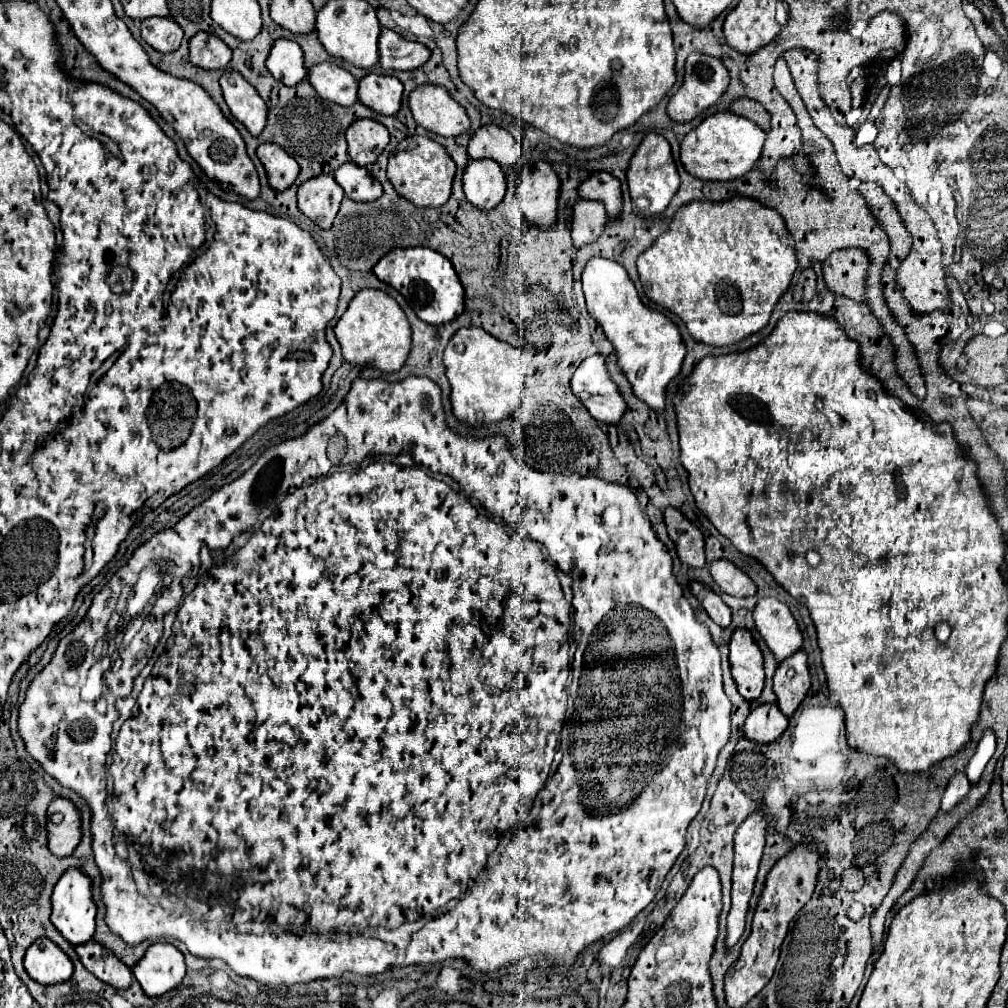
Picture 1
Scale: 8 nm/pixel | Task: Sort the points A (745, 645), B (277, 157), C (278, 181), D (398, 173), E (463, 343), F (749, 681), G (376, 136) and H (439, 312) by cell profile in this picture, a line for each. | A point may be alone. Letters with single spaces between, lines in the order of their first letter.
A F
B C
D
E
G
H

